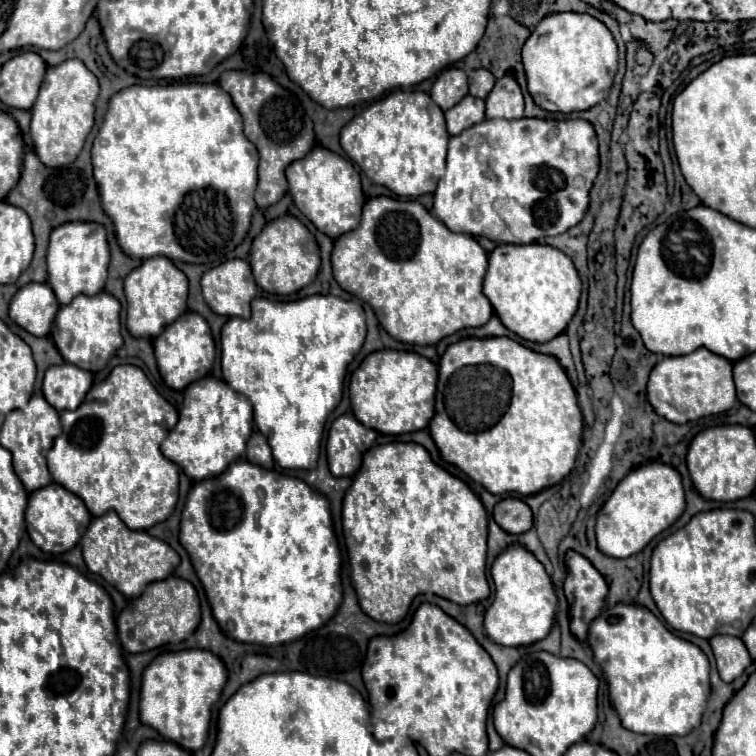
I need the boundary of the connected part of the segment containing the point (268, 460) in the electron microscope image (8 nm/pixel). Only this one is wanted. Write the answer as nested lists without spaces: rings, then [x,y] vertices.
[[[254,430],[248,444],[246,444],[246,458],[248,462],[256,462],[258,466],[264,468],[274,468],[274,458],[272,458],[272,450],[264,438],[264,434],[260,434],[260,430]]]

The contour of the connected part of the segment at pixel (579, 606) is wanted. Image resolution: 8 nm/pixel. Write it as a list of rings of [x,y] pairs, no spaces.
[[[566,552],[564,562],[568,572],[564,594],[570,608],[570,630],[576,638],[586,640],[588,624],[596,618],[596,614],[600,614],[608,584],[586,556],[578,552]]]

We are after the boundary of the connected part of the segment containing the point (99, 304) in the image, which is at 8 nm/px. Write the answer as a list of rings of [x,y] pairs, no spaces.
[[[100,292],[94,296],[78,294],[70,304],[60,306],[56,314],[56,330],[58,336],[54,336],[54,342],[62,358],[66,362],[72,362],[74,366],[84,366],[84,370],[98,372],[122,346],[120,302],[108,292]]]

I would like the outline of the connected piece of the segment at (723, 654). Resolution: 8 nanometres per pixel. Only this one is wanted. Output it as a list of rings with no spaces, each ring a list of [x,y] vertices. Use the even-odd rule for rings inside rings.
[[[718,634],[710,638],[710,646],[714,650],[716,666],[724,682],[732,682],[734,678],[738,678],[744,672],[744,668],[752,662],[742,638]]]

